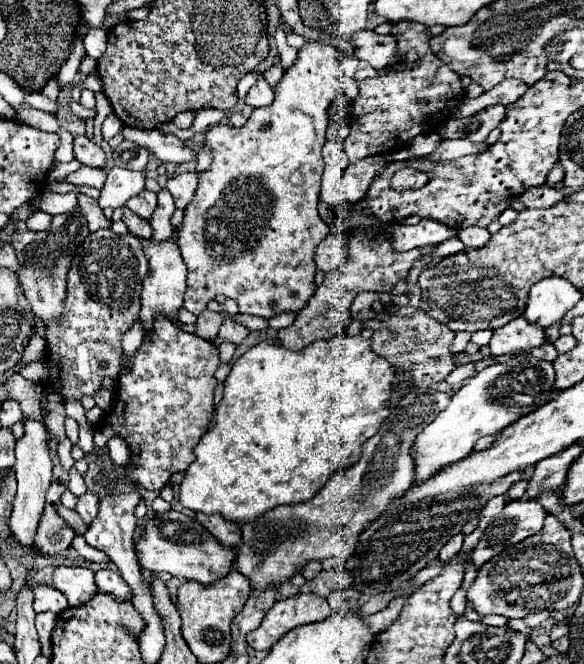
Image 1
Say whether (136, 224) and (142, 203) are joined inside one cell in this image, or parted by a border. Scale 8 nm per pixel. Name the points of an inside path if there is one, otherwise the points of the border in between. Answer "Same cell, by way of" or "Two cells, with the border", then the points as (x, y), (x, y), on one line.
Two cells, with the border (126, 205), (127, 208), (130, 208), (133, 212), (135, 212), (135, 214), (138, 214), (141, 218), (144, 218), (145, 220), (149, 221)

